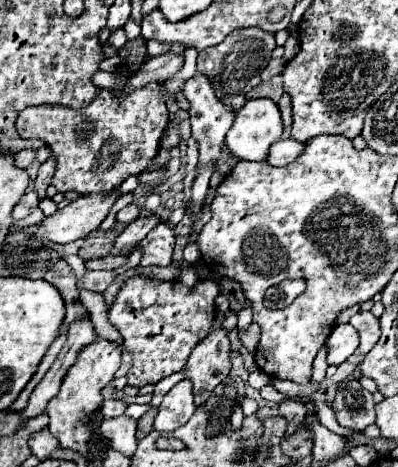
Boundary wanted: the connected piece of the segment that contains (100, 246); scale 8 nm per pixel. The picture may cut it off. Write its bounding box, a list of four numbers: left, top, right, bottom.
[79,222,125,260]

